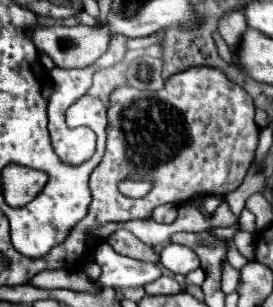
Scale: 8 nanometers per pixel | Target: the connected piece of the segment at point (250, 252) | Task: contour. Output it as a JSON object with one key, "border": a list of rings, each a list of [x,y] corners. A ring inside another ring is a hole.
{"border":[[[237,231],[235,237],[233,237],[237,249],[251,261],[255,259],[255,235],[251,233],[245,233],[245,231]]]}

